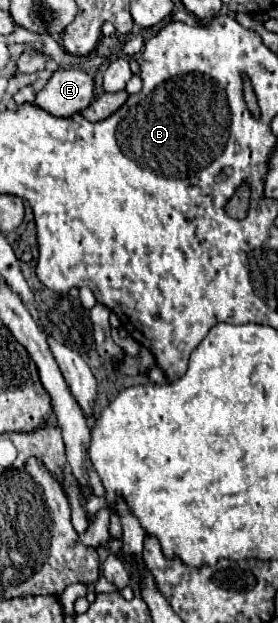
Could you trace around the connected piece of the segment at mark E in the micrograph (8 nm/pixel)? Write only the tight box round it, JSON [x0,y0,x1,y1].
[35,70,95,116]

